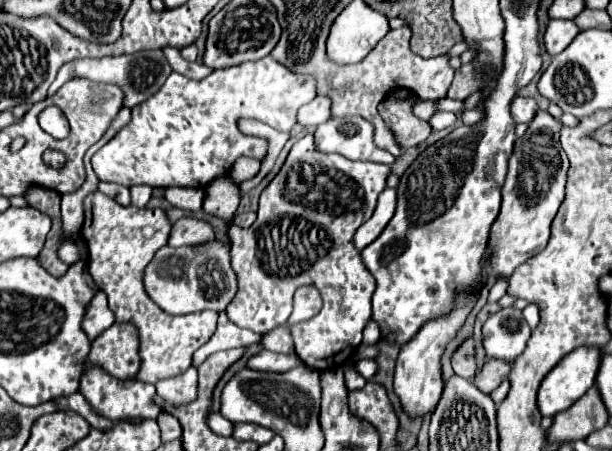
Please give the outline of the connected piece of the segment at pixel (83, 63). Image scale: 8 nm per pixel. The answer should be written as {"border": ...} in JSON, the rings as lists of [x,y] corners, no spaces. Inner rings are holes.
{"border":[[[159,48],[135,52],[129,56],[115,56],[115,58],[77,58],[73,62],[67,62],[65,66],[61,66],[51,88],[53,88],[53,92],[57,92],[71,78],[89,78],[93,82],[109,82],[109,84],[121,86],[121,90],[125,92],[125,106],[133,108],[133,106],[145,102],[147,98],[151,98],[165,84],[165,80],[169,78],[171,72],[173,72],[173,68],[169,68],[169,62],[167,62],[163,50],[159,50]]]}

